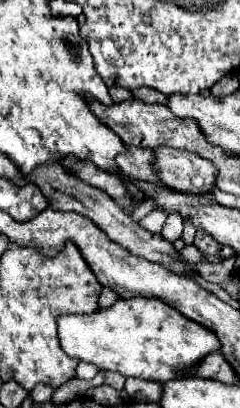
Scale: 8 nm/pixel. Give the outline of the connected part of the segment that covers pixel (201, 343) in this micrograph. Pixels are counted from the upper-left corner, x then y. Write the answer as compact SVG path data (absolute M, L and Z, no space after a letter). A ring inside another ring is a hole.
M131 297L131 299L117 299L107 309L97 309L91 315L61 315L57 317L59 341L61 349L79 361L93 363L105 371L117 371L123 377L143 377L151 381L169 381L179 377L187 367L199 363L205 355L219 349L219 339L205 329L203 325L187 319L177 309L169 307L163 301L149 299L149 297Z

